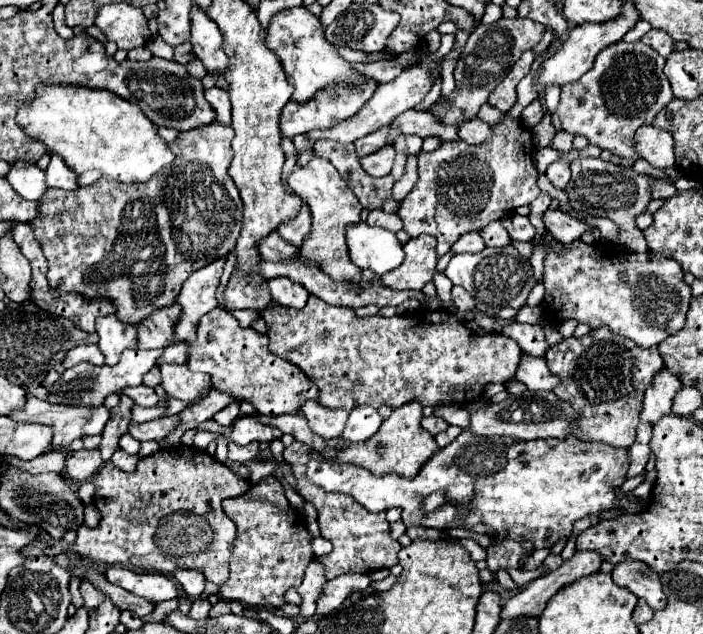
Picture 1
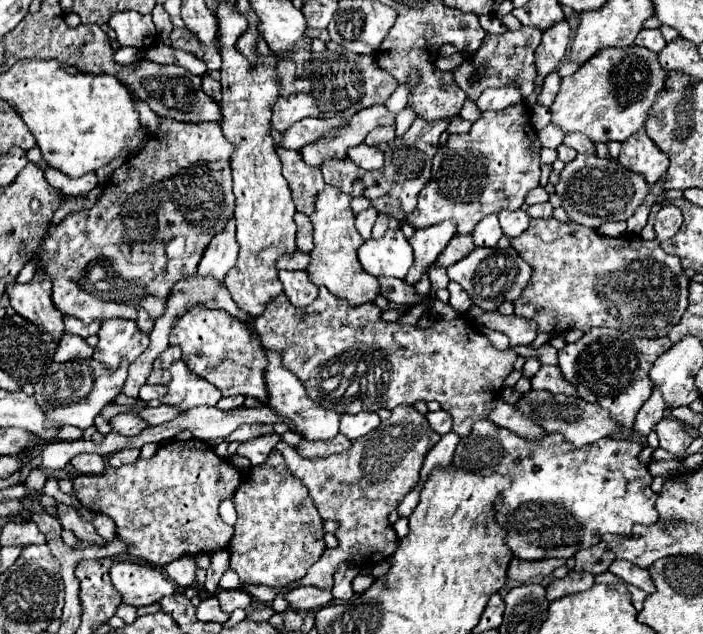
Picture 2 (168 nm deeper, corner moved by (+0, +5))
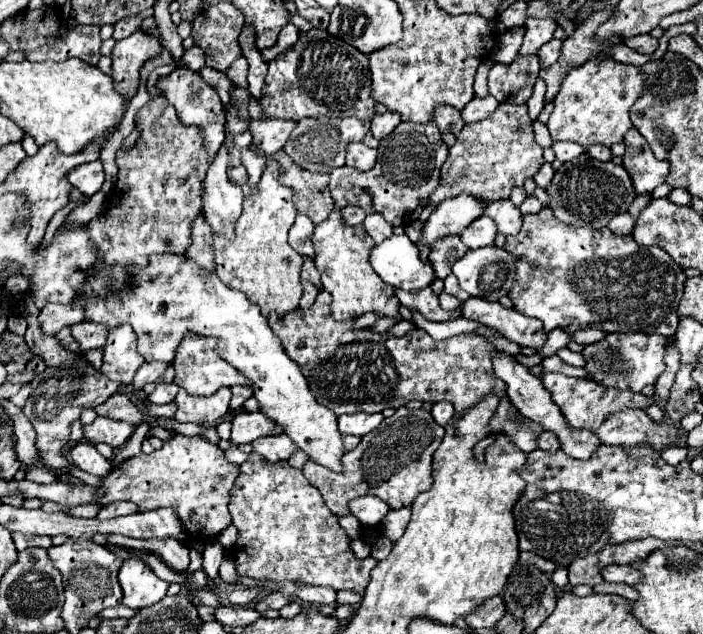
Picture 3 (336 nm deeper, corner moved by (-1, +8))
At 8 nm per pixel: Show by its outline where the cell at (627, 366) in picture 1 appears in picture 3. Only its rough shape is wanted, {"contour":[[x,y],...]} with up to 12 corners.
{"contour":[[610,333],[586,345],[604,387],[642,391],[666,369],[658,333]]}

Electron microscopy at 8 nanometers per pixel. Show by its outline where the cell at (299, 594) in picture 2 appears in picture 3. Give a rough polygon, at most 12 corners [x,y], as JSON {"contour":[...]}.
{"contour":[[268,593],[254,609],[282,609],[290,603],[290,597],[282,593]]}

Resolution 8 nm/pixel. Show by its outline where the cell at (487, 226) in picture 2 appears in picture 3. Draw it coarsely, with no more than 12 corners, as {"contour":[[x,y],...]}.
{"contour":[[480,217],[460,233],[468,249],[494,245],[496,225]]}

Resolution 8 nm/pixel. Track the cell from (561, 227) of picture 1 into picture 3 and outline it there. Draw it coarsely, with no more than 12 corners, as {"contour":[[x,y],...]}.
{"contour":[[526,197],[520,213],[538,213],[542,205],[536,197]]}

